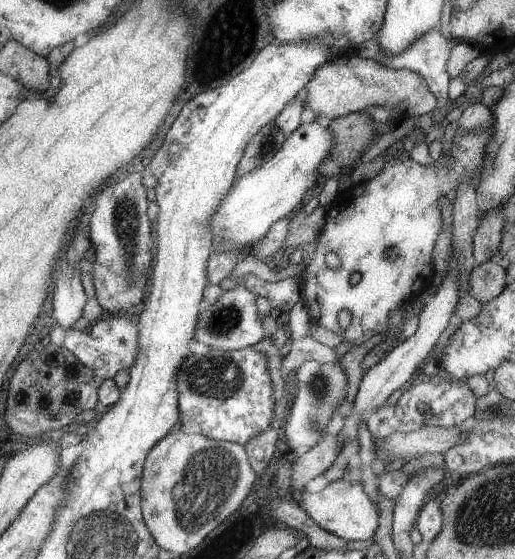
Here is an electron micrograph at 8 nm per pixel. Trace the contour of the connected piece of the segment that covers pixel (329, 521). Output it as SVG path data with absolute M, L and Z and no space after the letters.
M344 474L340 480L324 486L320 492L311 494L302 491L296 496L296 500L298 506L320 529L334 534L334 536L338 536L344 541L362 542L373 538L377 532L380 522L378 512L376 512L368 495L363 492L362 483L359 479L351 479Z

